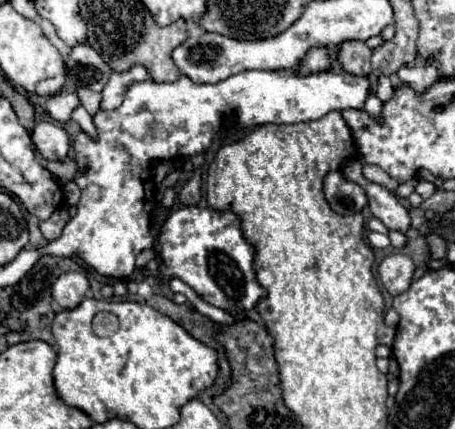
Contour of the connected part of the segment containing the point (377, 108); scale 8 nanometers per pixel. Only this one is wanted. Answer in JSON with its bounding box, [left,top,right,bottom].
[366,93,384,123]

